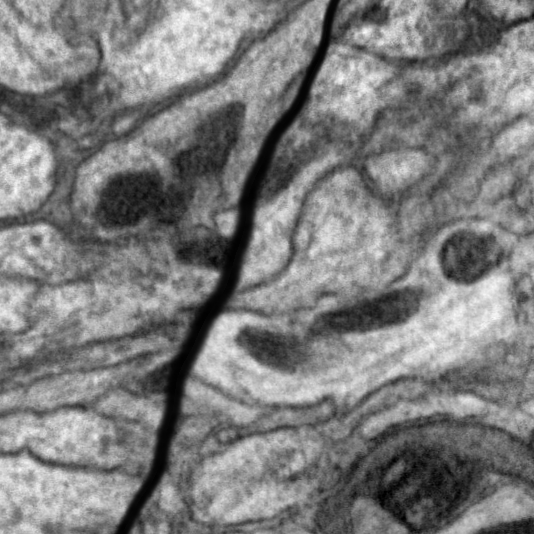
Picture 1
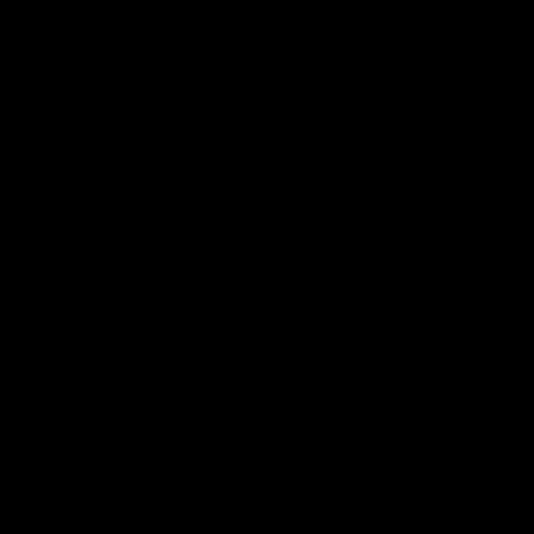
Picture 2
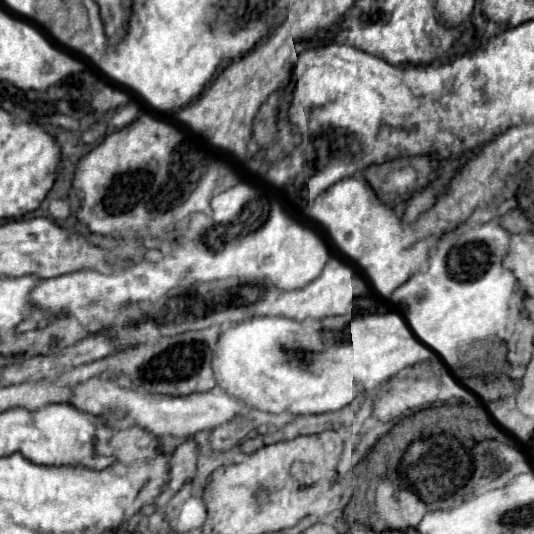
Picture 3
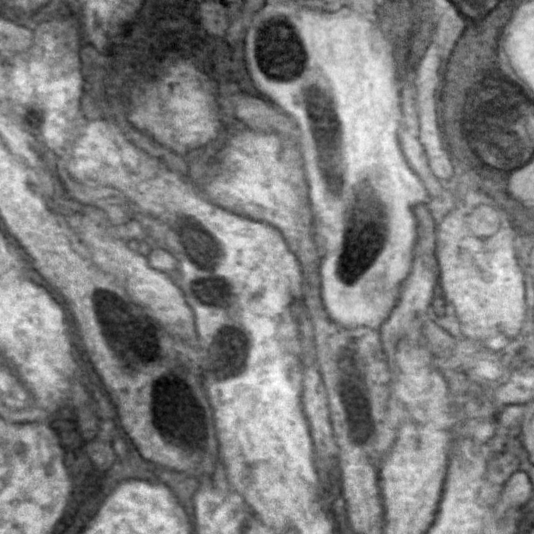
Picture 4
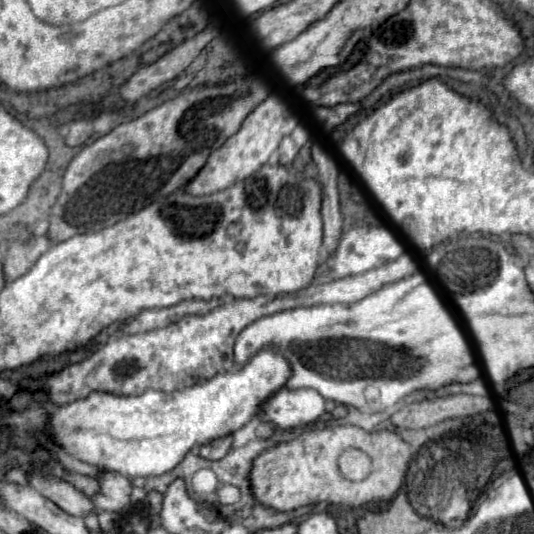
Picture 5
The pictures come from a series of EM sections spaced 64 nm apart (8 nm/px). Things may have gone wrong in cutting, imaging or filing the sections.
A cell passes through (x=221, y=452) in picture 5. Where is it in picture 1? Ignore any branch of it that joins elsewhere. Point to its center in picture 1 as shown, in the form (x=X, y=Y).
(x=195, y=430)

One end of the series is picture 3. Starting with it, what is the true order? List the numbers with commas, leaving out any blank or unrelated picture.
3, 1, 4, 5

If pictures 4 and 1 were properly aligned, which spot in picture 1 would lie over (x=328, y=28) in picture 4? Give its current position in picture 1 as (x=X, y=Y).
(x=502, y=301)

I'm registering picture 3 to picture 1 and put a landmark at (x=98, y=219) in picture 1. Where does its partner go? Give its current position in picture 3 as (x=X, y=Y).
(x=94, y=214)

